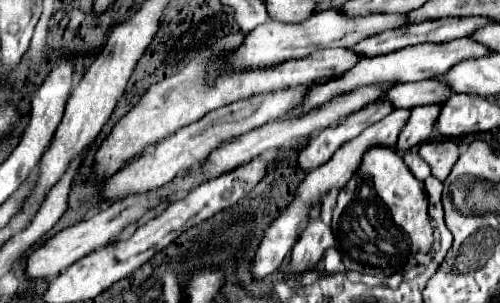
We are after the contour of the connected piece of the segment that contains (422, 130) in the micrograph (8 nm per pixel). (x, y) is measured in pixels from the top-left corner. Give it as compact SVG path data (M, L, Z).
M430 104L430 106L418 106L412 110L412 120L404 126L404 132L400 132L400 140L396 144L398 152L410 150L418 142L426 142L428 138L434 136L436 130L436 120L440 116L440 104Z

